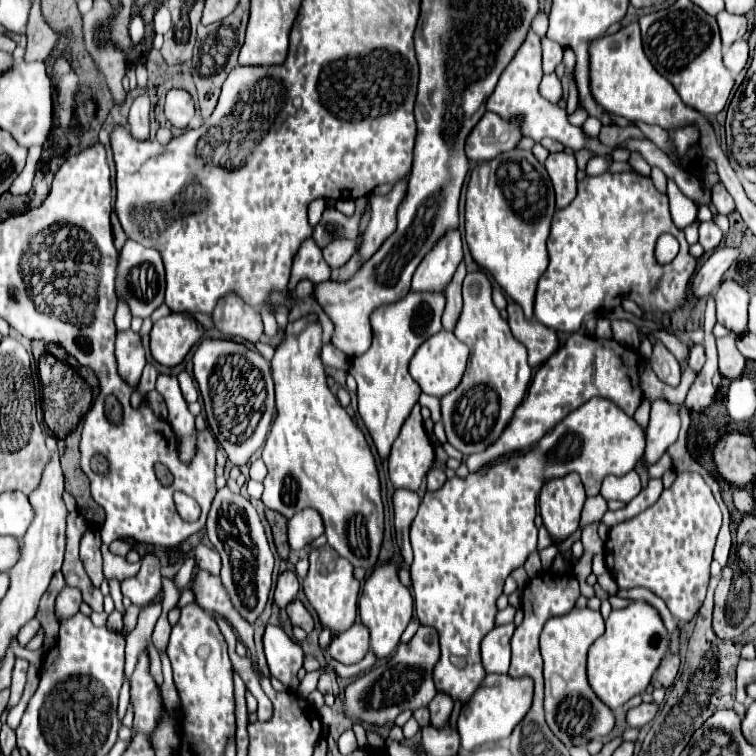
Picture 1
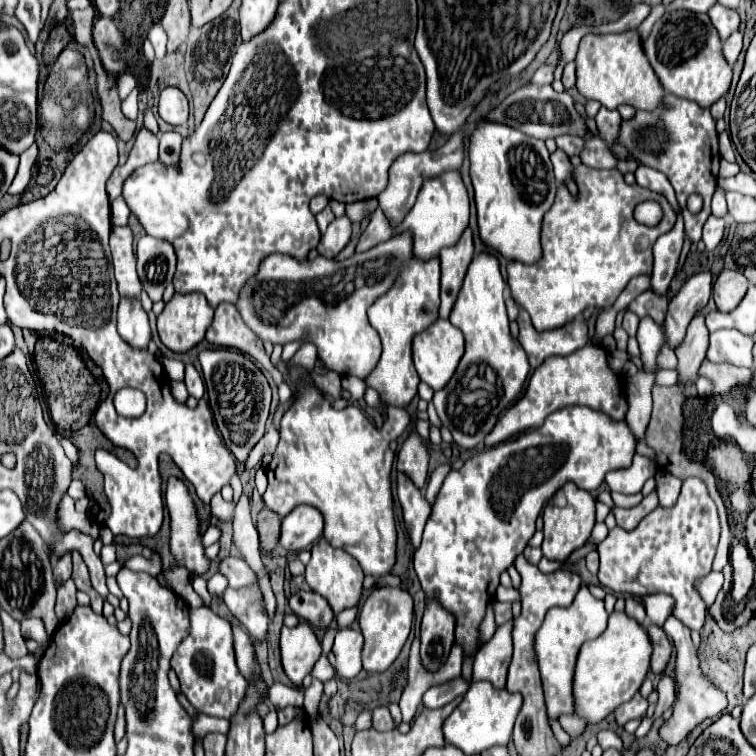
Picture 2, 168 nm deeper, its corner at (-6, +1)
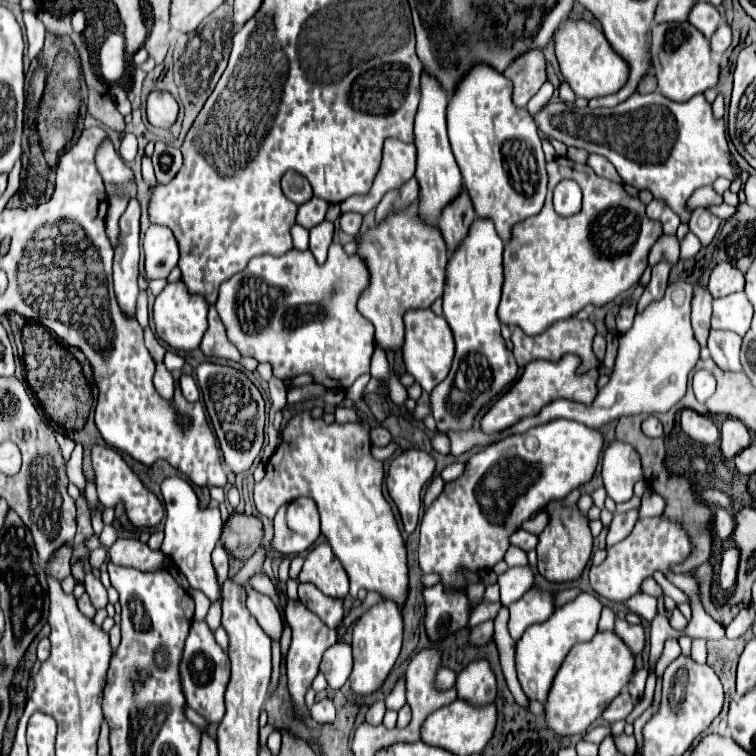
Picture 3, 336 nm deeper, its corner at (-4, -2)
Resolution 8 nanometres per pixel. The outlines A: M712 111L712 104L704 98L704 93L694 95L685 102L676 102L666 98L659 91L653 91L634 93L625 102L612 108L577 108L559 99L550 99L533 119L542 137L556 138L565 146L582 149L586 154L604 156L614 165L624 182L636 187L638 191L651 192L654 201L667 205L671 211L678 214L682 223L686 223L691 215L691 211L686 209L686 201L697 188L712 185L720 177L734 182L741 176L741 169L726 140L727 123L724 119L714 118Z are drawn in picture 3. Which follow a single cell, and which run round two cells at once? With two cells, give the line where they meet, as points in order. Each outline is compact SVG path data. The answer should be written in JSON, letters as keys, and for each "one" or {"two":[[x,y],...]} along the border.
{"A":"one"}

